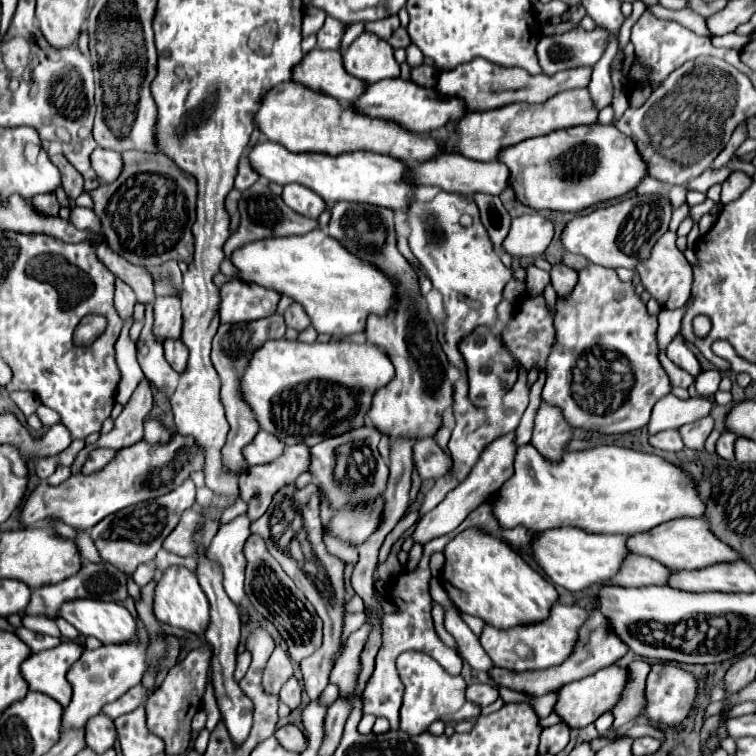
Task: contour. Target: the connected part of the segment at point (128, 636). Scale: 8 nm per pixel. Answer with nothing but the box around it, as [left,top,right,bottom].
[60,598,138,644]

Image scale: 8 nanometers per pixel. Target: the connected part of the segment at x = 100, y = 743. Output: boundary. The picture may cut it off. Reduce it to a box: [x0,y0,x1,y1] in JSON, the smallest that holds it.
[84,714,116,752]

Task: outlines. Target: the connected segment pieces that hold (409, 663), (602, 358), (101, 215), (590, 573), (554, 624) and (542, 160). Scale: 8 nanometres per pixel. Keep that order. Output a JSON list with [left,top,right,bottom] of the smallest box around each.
[[398,652,480,734],[542,264,672,434],[90,150,198,268],[530,526,630,592],[480,604,588,672],[498,126,648,212]]

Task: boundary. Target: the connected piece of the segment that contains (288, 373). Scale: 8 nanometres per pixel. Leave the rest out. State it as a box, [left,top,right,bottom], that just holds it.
[242,340,394,448]

